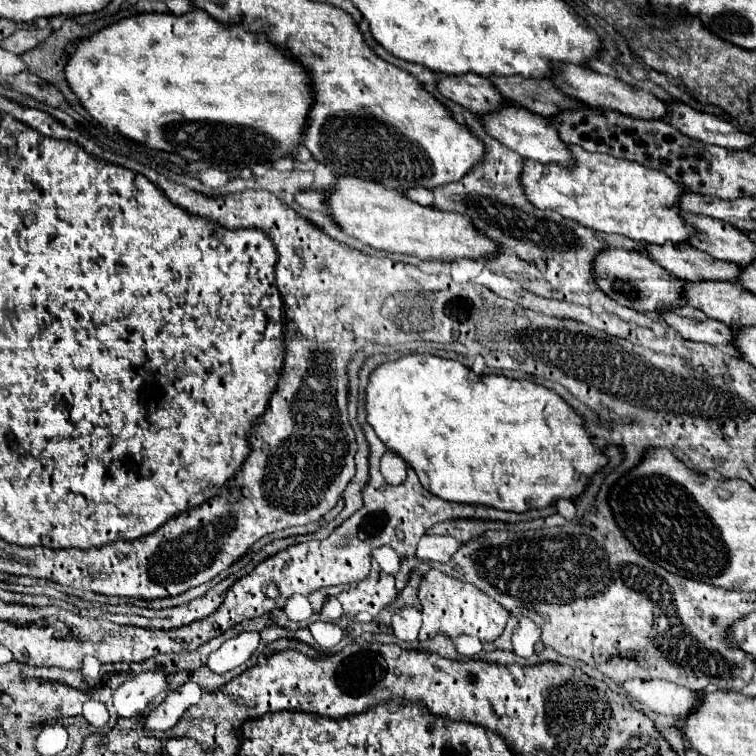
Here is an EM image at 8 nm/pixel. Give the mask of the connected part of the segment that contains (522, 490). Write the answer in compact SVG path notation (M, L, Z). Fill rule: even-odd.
M409 354L395 362L387 362L387 364L379 366L371 374L371 380L367 386L367 422L375 428L377 436L385 442L385 446L389 450L397 452L407 464L413 466L421 484L425 484L425 488L431 494L439 496L441 500L457 502L457 504L483 504L483 506L491 506L497 510L511 510L511 512L544 509L551 506L553 502L557 502L559 498L575 500L575 498L583 496L591 478L599 470L603 470L609 462L605 452L593 444L593 436L585 428L585 418L581 414L577 414L555 390L545 388L541 384L533 384L529 380L519 382L519 380L513 380L507 376L479 376L471 368L463 366L461 362L445 360L445 358L431 356L431 354Z

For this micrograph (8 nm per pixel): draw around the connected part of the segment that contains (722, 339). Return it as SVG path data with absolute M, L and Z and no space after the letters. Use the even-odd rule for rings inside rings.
M687 304L681 308L673 308L669 312L659 314L671 328L675 328L685 340L705 342L711 346L727 346L733 344L733 330L719 320L705 316L697 308L689 308Z

